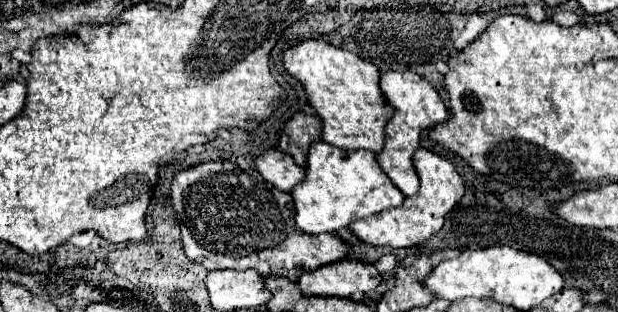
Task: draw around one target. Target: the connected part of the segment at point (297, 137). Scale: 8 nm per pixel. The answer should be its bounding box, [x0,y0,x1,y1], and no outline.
[277,113,321,167]

